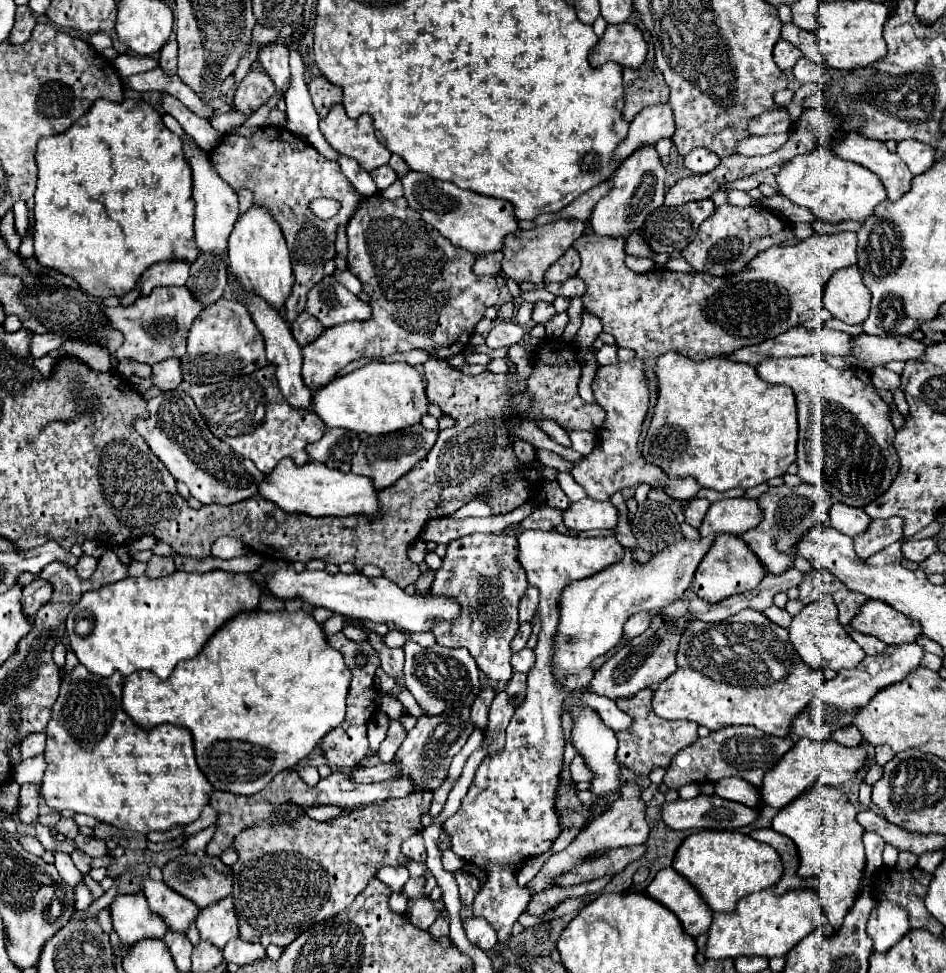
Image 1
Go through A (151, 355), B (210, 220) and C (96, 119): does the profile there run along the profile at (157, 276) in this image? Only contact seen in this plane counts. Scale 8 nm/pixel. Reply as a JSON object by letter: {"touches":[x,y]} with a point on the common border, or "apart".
{"A":{"touches":[163,285]},"B":"apart","C":{"touches":[162,262]}}

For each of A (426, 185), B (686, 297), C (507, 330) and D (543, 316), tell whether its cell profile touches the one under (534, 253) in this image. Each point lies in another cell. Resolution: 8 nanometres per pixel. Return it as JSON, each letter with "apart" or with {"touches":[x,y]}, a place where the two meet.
{"A":{"touches":[506,236]},"B":{"touches":[578,237]},"C":"apart","D":"apart"}

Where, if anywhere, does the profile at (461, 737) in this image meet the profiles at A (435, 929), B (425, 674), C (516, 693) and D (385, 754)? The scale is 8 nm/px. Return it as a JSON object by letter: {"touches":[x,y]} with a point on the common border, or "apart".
{"A":"apart","B":{"touches":[447,711]},"C":"apart","D":{"touches":[398,746]}}

